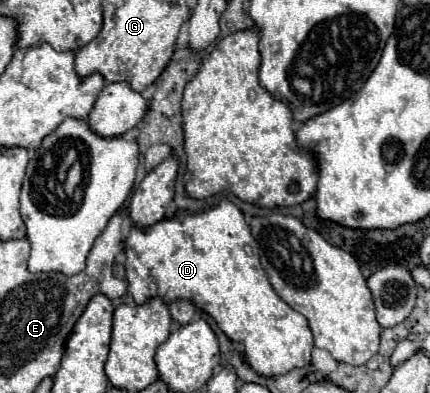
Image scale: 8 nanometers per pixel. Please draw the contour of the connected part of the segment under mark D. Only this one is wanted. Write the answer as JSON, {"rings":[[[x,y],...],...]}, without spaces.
{"rings":[[[221,199],[211,209],[175,215],[181,217],[161,219],[147,229],[131,227],[129,237],[125,239],[125,275],[135,303],[145,303],[157,295],[163,297],[165,303],[171,303],[173,299],[193,301],[201,311],[207,311],[217,321],[221,331],[231,341],[241,341],[245,345],[245,359],[259,375],[277,377],[289,373],[291,367],[303,367],[303,363],[311,363],[313,335],[307,319],[291,309],[271,287],[267,273],[259,263],[259,249],[255,247],[257,243],[242,211],[229,199]]]}

